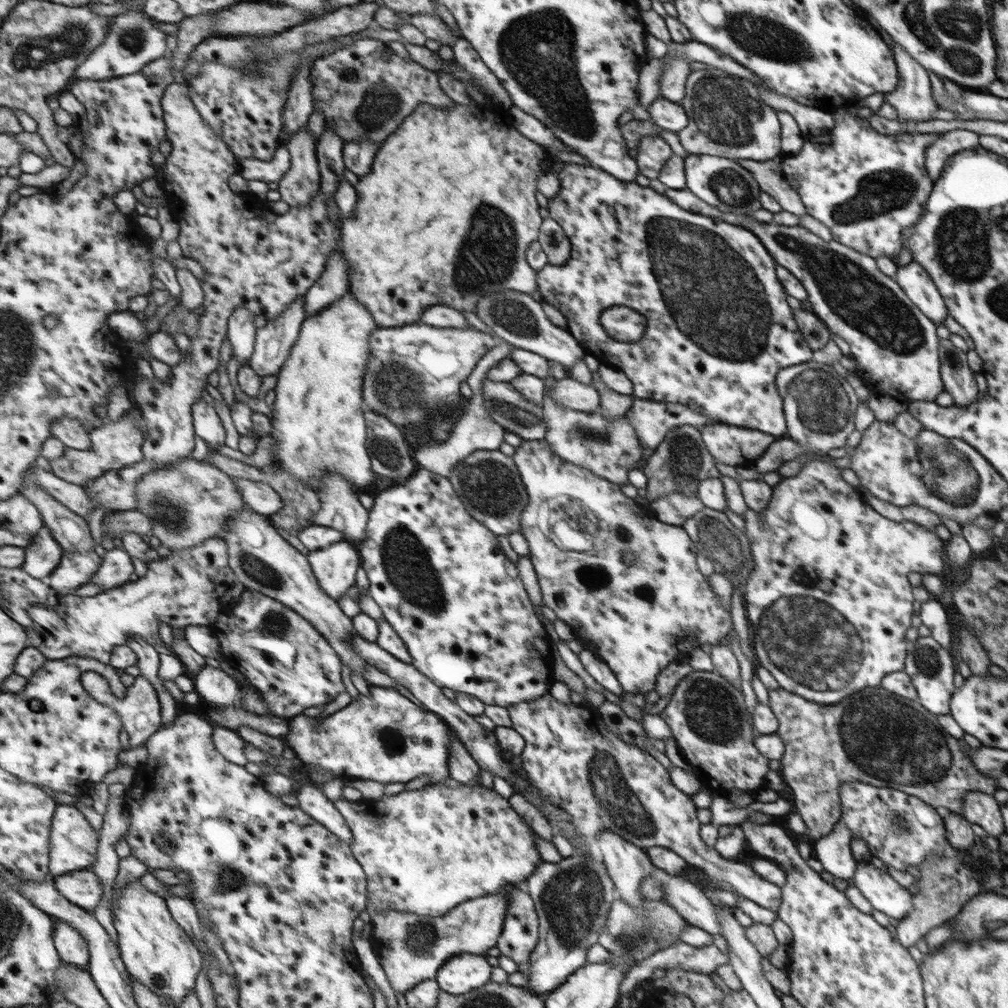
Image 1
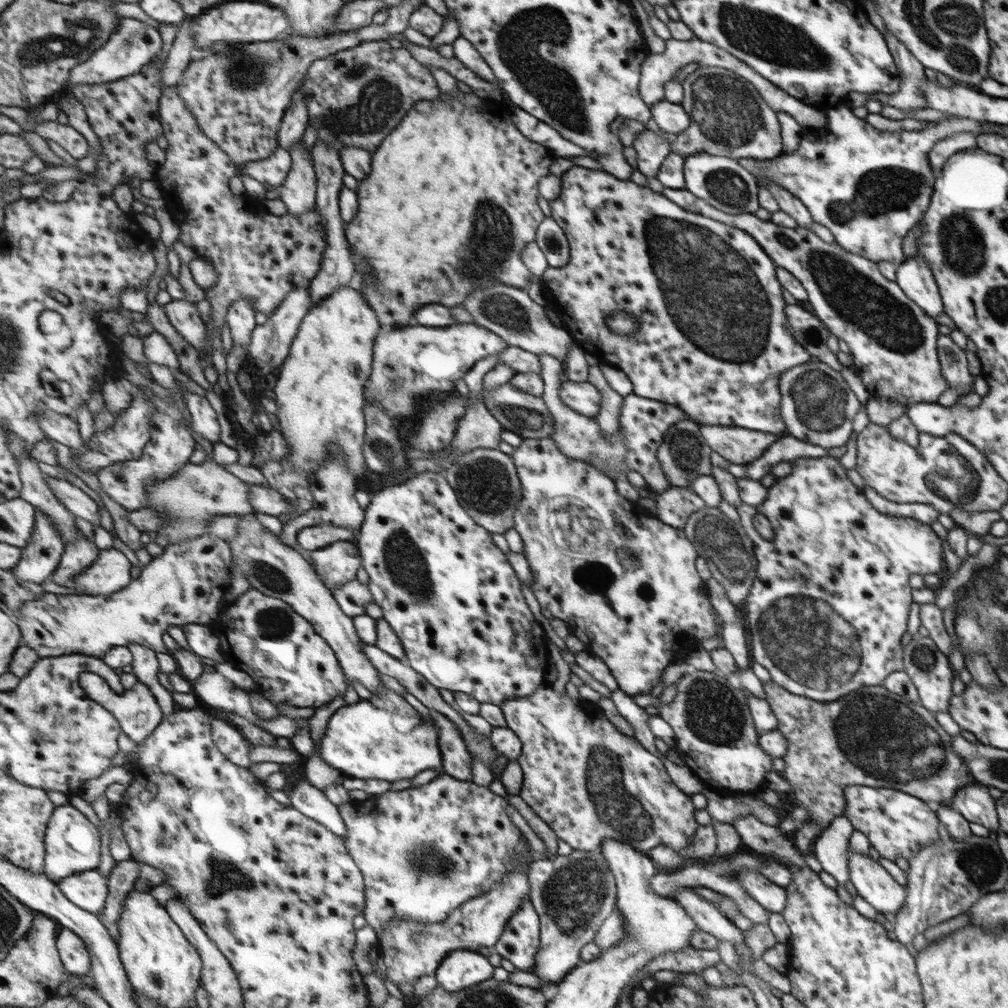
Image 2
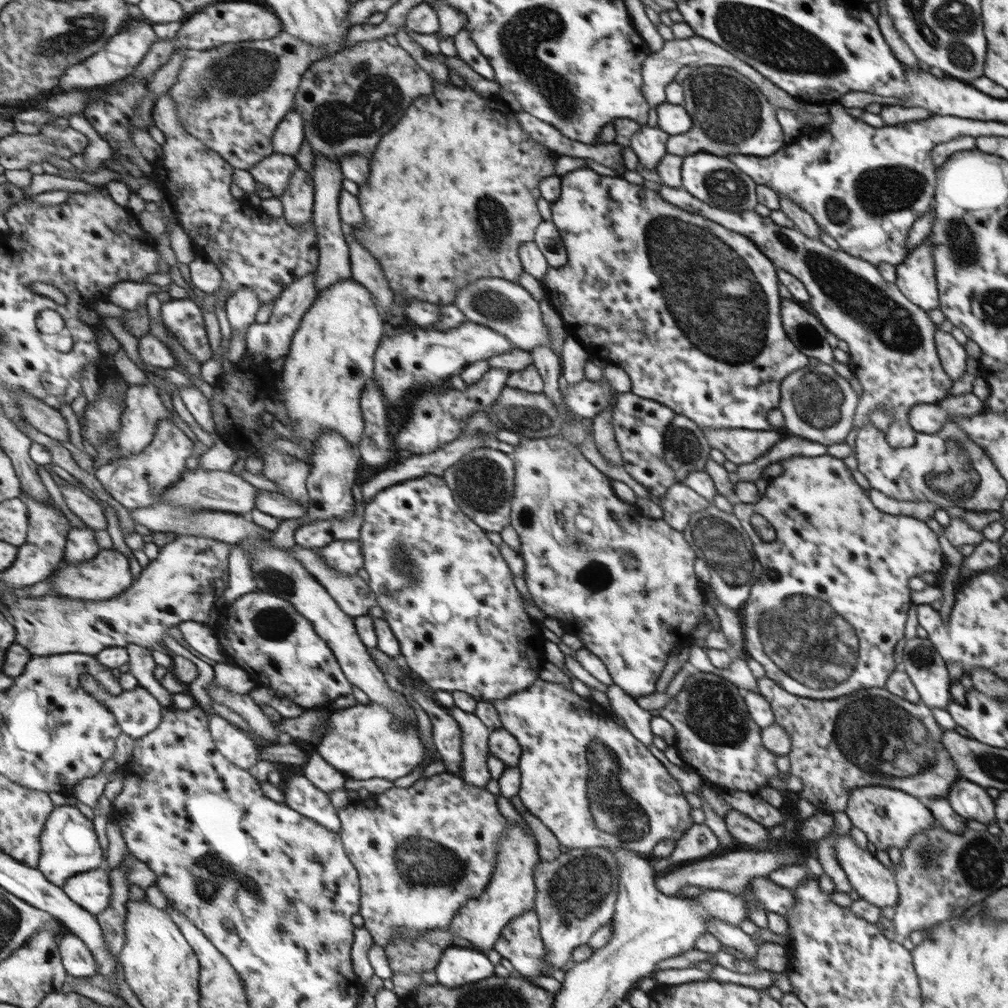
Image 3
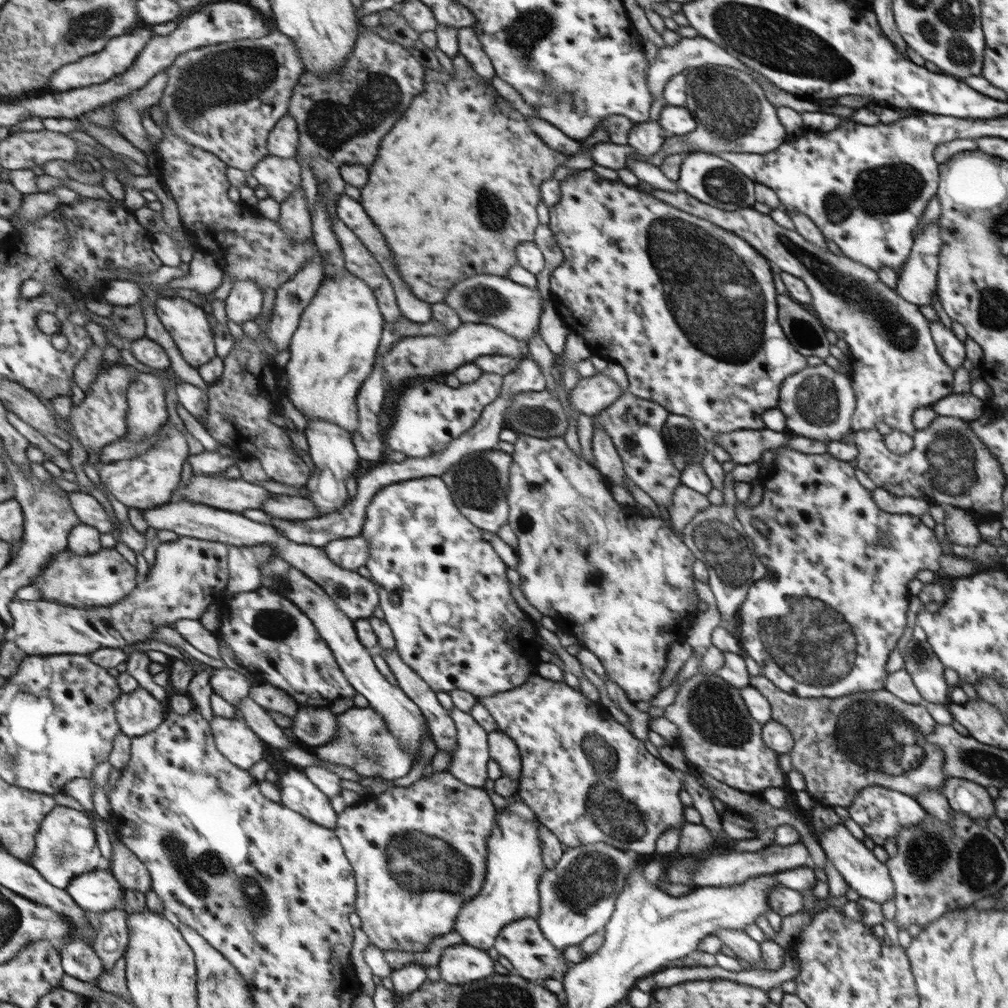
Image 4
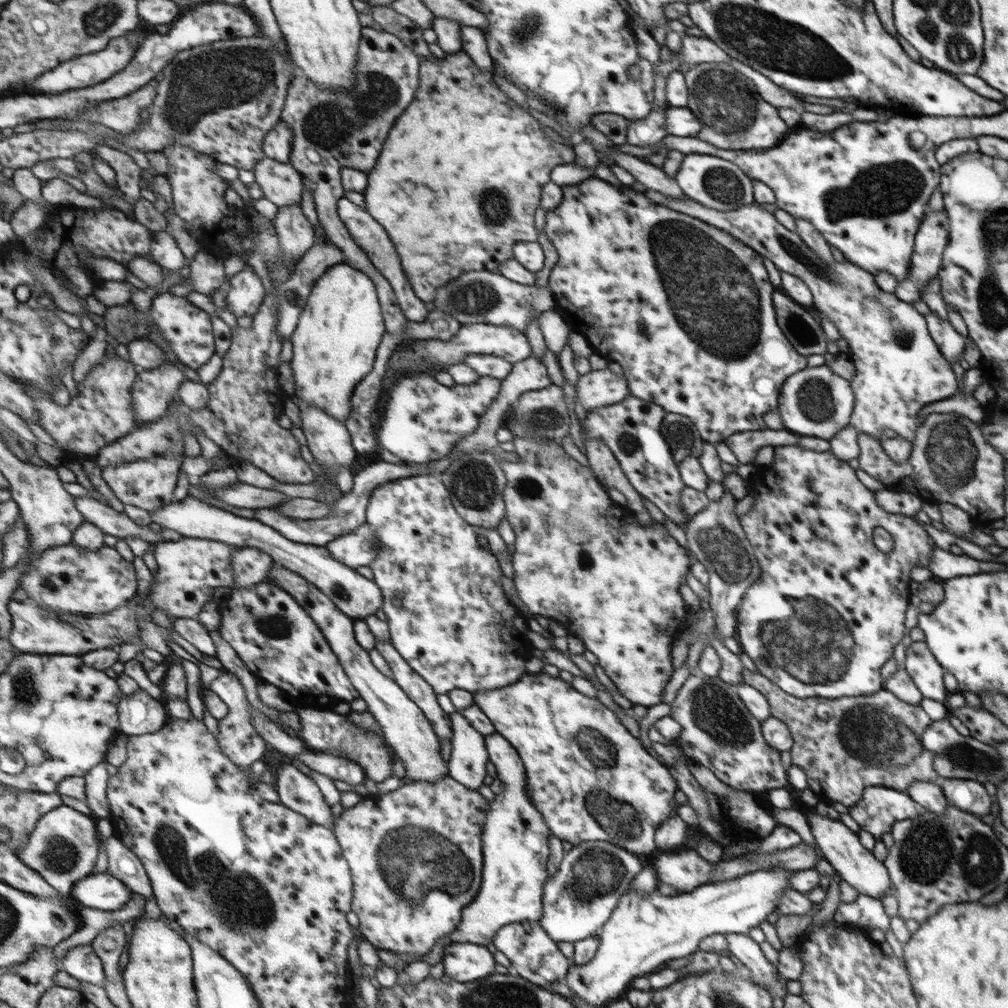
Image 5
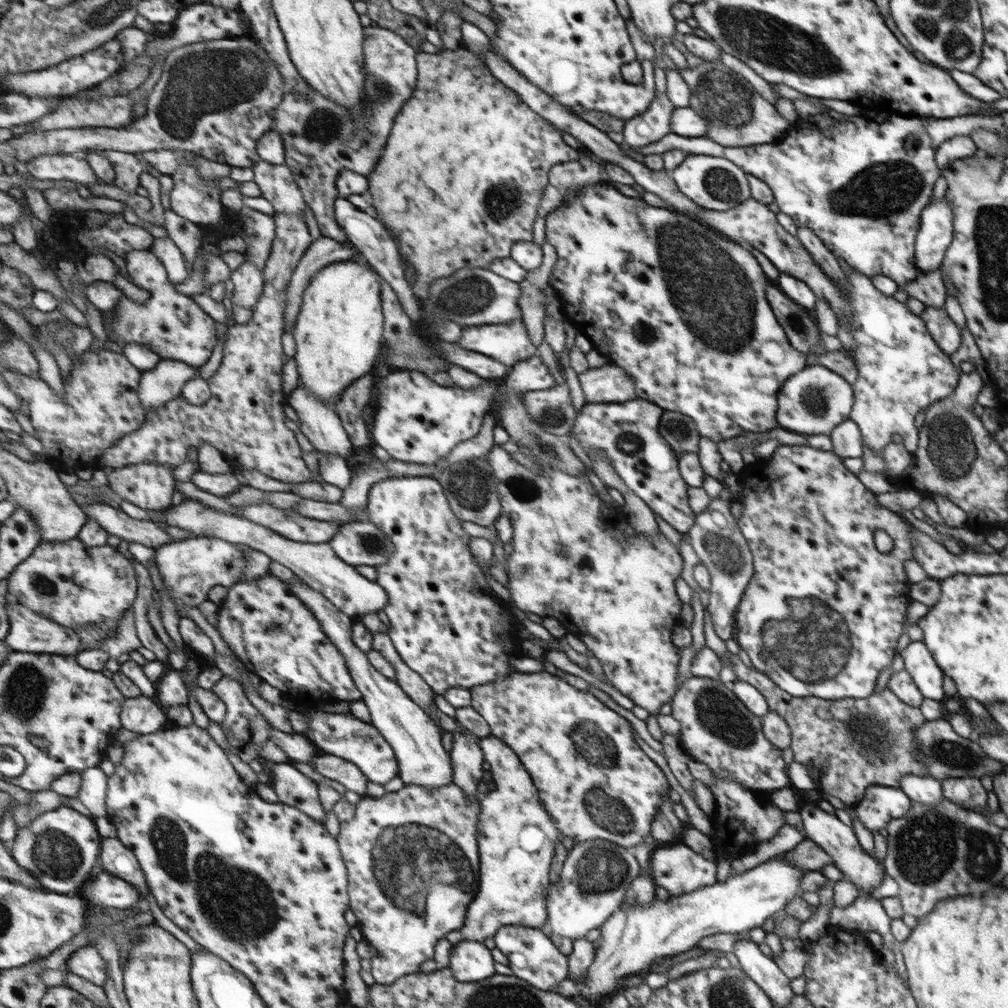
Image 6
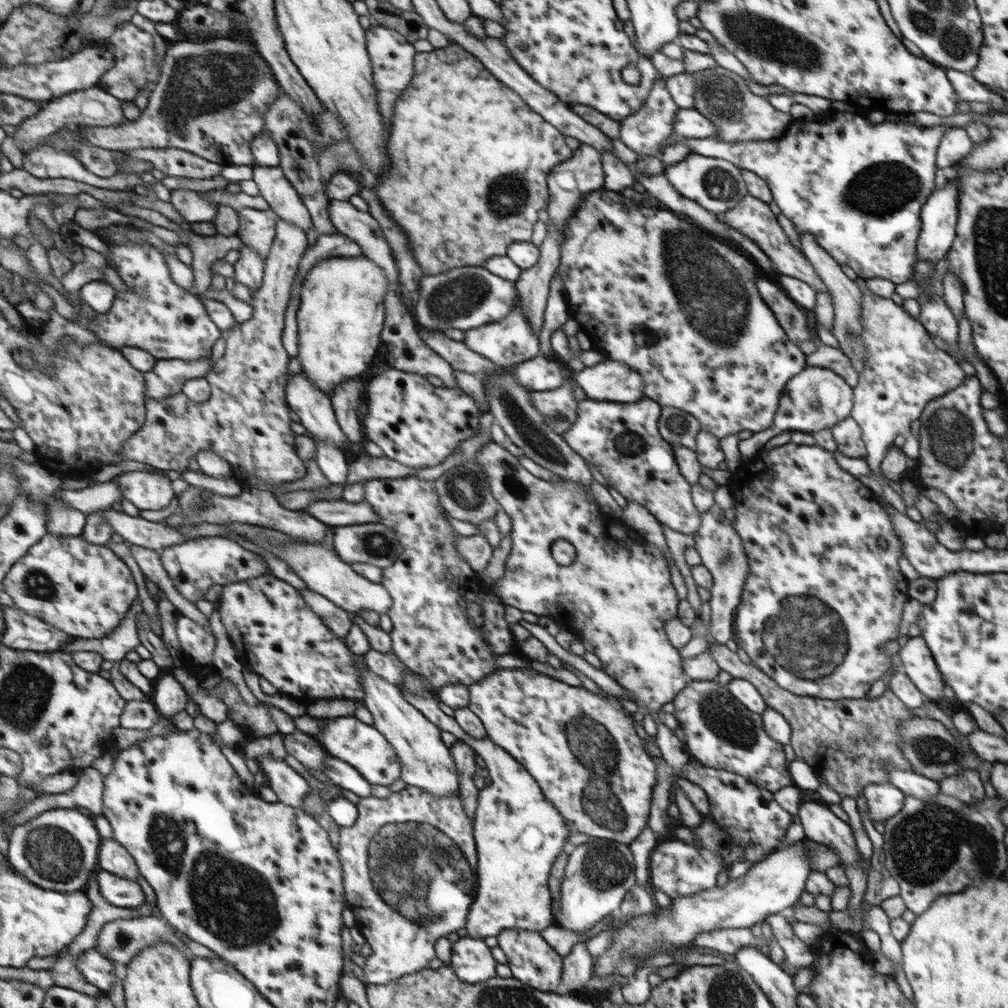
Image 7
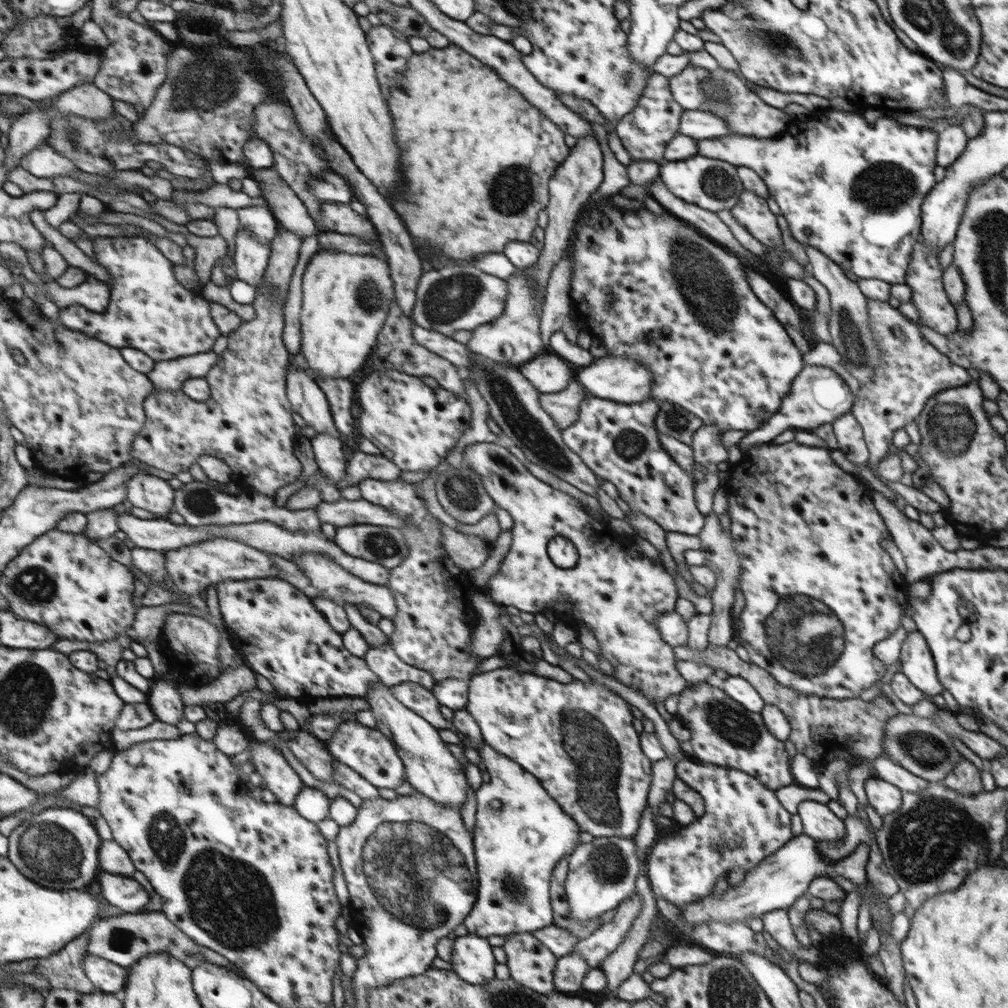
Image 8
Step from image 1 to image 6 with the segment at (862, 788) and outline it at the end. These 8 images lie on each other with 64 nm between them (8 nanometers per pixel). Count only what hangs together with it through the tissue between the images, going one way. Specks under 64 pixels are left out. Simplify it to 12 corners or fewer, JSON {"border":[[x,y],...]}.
{"border":[[869,785],[854,813],[880,831],[910,813],[900,787]]}

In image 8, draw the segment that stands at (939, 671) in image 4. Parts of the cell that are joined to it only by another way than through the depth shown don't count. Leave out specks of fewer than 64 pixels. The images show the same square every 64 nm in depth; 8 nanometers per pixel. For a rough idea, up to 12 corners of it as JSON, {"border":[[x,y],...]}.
{"border":[[909,632],[901,646],[902,674],[927,698],[943,684],[929,643]]}

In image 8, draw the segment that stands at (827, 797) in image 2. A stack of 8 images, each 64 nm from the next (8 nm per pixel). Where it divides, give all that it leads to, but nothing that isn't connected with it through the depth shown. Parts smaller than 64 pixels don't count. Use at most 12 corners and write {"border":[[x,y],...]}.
{"border":[[676,646],[679,660],[744,678],[786,715],[789,740],[818,767],[888,757],[885,694],[832,699],[783,686],[727,646]]}

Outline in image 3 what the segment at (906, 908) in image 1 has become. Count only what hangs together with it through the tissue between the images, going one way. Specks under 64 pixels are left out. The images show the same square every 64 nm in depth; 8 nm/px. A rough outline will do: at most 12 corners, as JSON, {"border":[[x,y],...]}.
{"border":[[848,833],[834,852],[850,886],[880,908],[896,908],[894,874]]}

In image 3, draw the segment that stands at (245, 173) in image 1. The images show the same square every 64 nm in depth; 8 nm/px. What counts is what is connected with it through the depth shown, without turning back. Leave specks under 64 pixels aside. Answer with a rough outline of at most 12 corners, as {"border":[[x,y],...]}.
{"border":[[274,152],[250,172],[282,198],[300,164]]}

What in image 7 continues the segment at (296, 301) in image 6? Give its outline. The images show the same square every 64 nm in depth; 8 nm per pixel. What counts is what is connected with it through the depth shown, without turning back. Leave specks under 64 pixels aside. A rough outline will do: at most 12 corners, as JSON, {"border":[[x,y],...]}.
{"border":[[343,233],[322,234],[302,260],[300,282],[324,259],[362,255]]}

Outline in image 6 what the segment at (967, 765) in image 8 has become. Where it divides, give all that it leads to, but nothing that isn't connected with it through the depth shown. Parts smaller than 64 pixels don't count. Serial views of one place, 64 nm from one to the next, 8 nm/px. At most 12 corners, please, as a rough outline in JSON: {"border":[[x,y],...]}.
{"border":[[976,777],[941,781],[943,796],[984,811],[988,792]]}

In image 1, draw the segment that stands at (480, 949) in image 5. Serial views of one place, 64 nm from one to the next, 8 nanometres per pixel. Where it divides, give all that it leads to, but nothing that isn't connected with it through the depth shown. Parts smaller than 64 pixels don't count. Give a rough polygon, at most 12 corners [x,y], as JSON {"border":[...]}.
{"border":[[460,953],[444,962],[440,989],[461,995],[488,984],[486,956]]}

